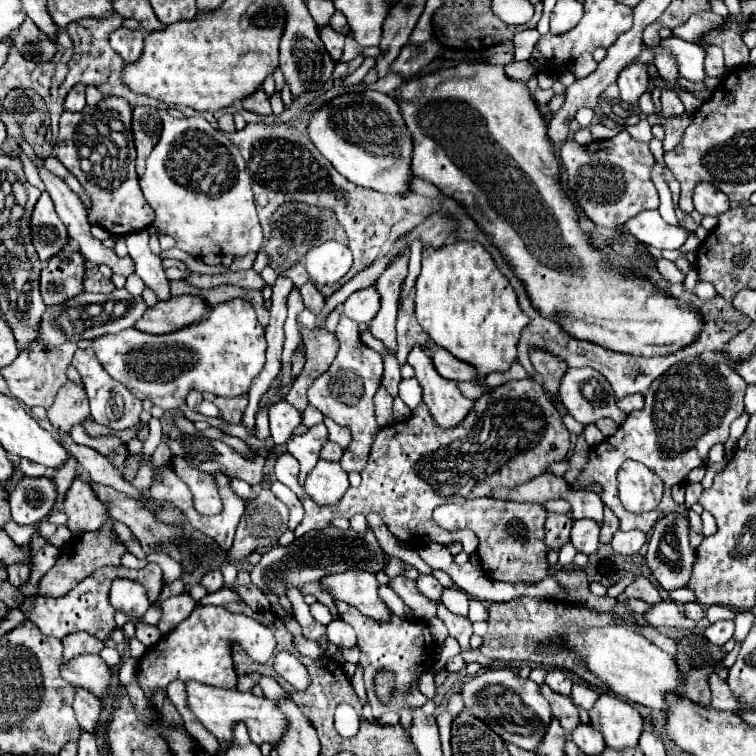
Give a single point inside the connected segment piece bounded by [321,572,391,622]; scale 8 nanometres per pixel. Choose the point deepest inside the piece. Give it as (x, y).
(360, 589)

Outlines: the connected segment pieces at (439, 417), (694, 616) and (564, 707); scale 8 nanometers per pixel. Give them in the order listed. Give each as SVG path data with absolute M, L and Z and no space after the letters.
M413 348L407 362L413 366L415 378L423 388L423 402L427 404L433 422L443 430L459 426L471 412L473 402L461 396L455 382L439 376L433 364L429 364L429 352L425 348Z
M687 602L687 604L683 606L683 612L685 612L687 618L691 618L691 620L695 620L695 622L699 622L699 620L705 616L703 606L697 604L697 602Z
M541 684L541 692L549 700L551 710L553 710L553 716L557 716L557 720L561 722L565 734L569 736L579 726L579 712L577 712L577 708L573 706L573 702L567 696L561 696L561 694L553 692L545 684Z

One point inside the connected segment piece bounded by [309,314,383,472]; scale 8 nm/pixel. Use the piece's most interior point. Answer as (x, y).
(345, 392)

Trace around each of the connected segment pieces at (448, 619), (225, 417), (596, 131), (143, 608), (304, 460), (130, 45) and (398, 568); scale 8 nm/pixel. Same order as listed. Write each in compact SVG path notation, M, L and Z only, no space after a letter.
M439 604L437 614L445 622L445 626L449 628L449 636L453 636L463 650L469 650L469 636L473 634L471 620L467 616L459 616L459 614L449 612L443 604Z
M205 392L203 398L211 400L219 408L219 418L223 422L227 422L227 424L239 424L241 422L241 416L243 416L243 410L247 404L247 394L237 396L237 398L223 398L223 396L215 396L215 394Z
M597 123L590 126L590 131L593 136L593 141L605 140L616 136L619 132L623 132L623 130L625 130L625 126L627 126L627 124L621 124L619 127L610 129Z
M117 578L113 582L111 604L115 610L129 614L133 620L137 620L137 616L143 616L149 608L145 588L141 588L141 584L133 580L123 580L123 578Z
M317 424L313 428L309 428L303 436L291 438L291 442L287 442L287 450L291 456L295 456L301 464L301 474L299 474L299 484L303 486L305 476L313 470L313 466L319 460L319 450L323 448L323 444L327 442L327 428L325 424Z
M119 28L111 36L111 48L127 62L137 62L143 54L143 38L145 34L141 30L127 30Z
M393 558L393 560L387 564L385 574L387 574L389 578L395 578L395 576L405 576L405 578L411 578L411 580L417 580L417 578L419 578L417 568L409 566L409 564L403 564L403 562L397 560L397 558Z

